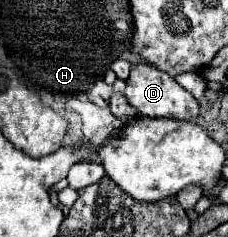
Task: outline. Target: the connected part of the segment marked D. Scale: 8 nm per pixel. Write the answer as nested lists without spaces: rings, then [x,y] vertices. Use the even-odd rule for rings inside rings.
[[[139,62],[131,68],[127,88],[123,94],[129,100],[129,104],[133,104],[139,110],[141,116],[175,118],[175,120],[185,120],[185,122],[199,116],[199,102],[195,100],[195,96],[189,90],[185,90],[183,86],[179,86],[173,76],[169,76],[167,72],[163,72],[155,66],[149,66],[145,62]]]

